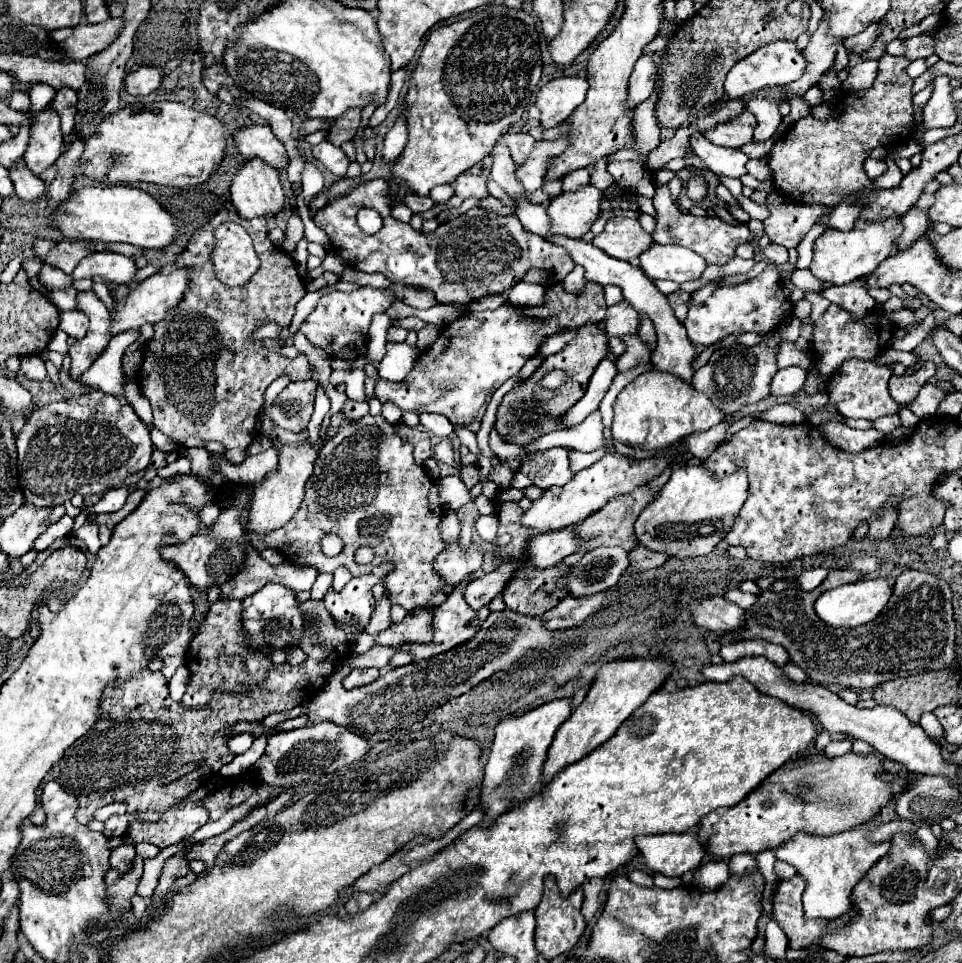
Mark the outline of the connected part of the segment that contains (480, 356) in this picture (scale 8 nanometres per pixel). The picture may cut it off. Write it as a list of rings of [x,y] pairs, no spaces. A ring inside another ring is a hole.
[[[588,282],[582,296],[568,294],[560,284],[554,284],[548,288],[546,296],[548,300],[544,306],[516,308],[512,304],[504,304],[502,308],[492,312],[486,310],[464,314],[462,318],[444,326],[440,338],[428,352],[420,354],[404,382],[376,382],[378,400],[392,400],[400,410],[416,410],[418,406],[424,406],[426,412],[436,414],[440,410],[452,424],[462,424],[476,432],[480,426],[480,414],[488,406],[492,394],[508,378],[518,374],[528,358],[538,354],[538,348],[548,334],[580,328],[588,322],[598,324],[606,318],[606,300],[600,284]],[[438,396],[442,396],[440,408]]]

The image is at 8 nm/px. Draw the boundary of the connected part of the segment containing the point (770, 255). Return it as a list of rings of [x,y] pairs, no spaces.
[[[770,244],[766,250],[764,250],[764,256],[772,262],[772,264],[786,264],[788,262],[788,250],[784,246],[778,246],[778,244]]]

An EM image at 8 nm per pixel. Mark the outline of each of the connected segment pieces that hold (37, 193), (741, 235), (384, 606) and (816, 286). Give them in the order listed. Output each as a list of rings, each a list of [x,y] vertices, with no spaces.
[[[24,162],[18,164],[16,170],[10,172],[10,178],[14,182],[16,194],[24,200],[24,202],[34,202],[38,200],[44,192],[46,192],[46,182],[40,180],[38,176],[34,176]]]
[[[666,184],[656,186],[656,194],[652,198],[656,208],[656,230],[652,232],[652,240],[656,244],[678,244],[684,248],[690,248],[692,252],[700,254],[708,264],[728,264],[736,254],[734,250],[744,244],[750,236],[748,228],[744,224],[730,224],[718,216],[692,216],[688,212],[682,212],[672,200],[670,190]]]
[[[384,598],[382,602],[380,602],[380,606],[372,612],[372,620],[370,620],[370,624],[366,626],[366,632],[370,632],[370,634],[376,634],[376,632],[382,632],[384,628],[388,628],[392,622],[390,622],[390,602],[388,602],[388,598]]]
[[[796,269],[790,280],[802,288],[802,290],[814,290],[814,292],[820,292],[822,286],[820,286],[820,280],[810,272],[809,269]]]

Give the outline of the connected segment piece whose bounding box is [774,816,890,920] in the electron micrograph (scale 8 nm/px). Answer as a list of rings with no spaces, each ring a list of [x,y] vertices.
[[[874,816],[862,826],[832,836],[812,836],[812,834],[798,832],[774,852],[778,860],[792,864],[798,870],[798,874],[806,878],[806,890],[802,896],[805,918],[834,920],[852,908],[850,902],[852,888],[858,884],[864,872],[890,850],[890,840],[884,840],[884,844],[870,844],[868,840],[868,832],[872,828],[878,828],[880,822],[882,822],[880,816]]]

